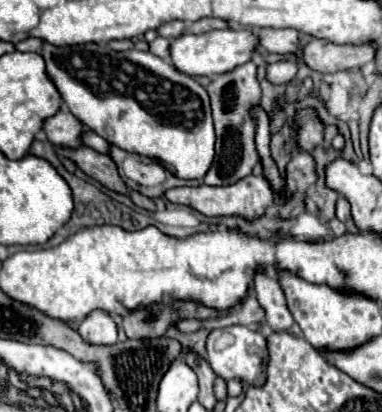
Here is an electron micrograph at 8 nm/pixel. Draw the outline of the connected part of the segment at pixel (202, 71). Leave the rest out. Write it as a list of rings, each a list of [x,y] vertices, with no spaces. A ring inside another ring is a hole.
[[[222,28],[222,30],[210,30],[206,34],[194,36],[194,34],[182,34],[180,38],[172,40],[170,56],[172,64],[188,74],[188,76],[218,76],[234,70],[240,64],[246,64],[254,58],[258,50],[258,36],[248,28]]]

